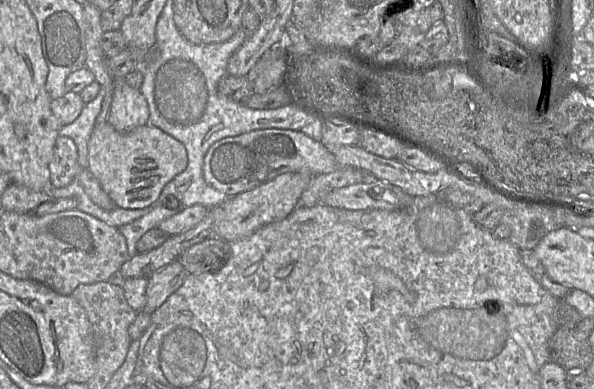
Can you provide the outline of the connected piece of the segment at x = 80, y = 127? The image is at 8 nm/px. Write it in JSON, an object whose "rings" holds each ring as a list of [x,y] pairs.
{"rings":[[[101,87],[95,99],[85,104],[78,118],[67,125],[60,127],[62,136],[71,138],[78,149],[78,162],[88,168],[88,144],[96,127],[96,118],[101,111],[102,102],[106,95],[106,89]]]}

